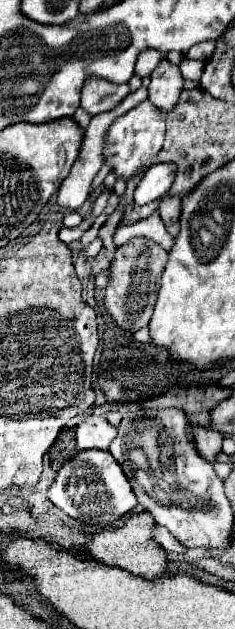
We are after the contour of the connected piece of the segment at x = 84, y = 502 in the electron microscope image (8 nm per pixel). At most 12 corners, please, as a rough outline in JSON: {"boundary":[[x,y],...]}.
{"boundary":[[80,451],[46,495],[66,515],[110,525],[138,503],[108,451]]}

